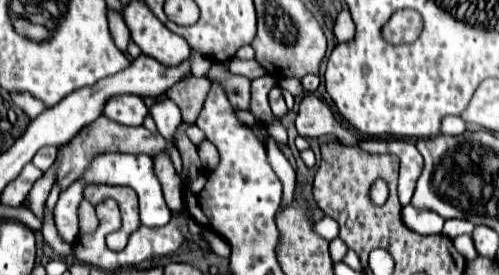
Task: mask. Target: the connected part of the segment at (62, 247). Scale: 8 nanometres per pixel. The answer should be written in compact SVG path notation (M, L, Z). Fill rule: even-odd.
M46 212L46 222L44 222L44 228L42 228L42 234L44 234L46 244L48 244L56 254L60 254L60 256L72 256L72 244L64 242L64 240L58 236L58 232L56 232L56 228L54 228L54 222L52 222L52 216L50 216L48 212Z

